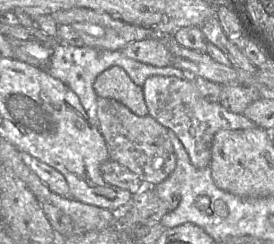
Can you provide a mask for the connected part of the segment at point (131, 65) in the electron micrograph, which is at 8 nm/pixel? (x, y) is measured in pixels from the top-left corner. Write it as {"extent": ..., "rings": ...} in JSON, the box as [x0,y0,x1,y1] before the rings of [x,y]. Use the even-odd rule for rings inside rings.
{"extent":[45,42,197,127],"rings":[[[59,42],[54,48],[51,61],[45,70],[51,76],[59,79],[66,84],[72,91],[79,97],[82,106],[84,107],[89,120],[92,124],[99,127],[99,120],[97,116],[97,99],[98,96],[94,90],[93,84],[96,77],[106,69],[118,66],[126,71],[130,79],[138,86],[144,86],[147,78],[151,76],[173,76],[179,79],[194,78],[197,76],[189,76],[186,71],[180,70],[173,66],[155,67],[152,65],[144,64],[126,57],[121,50],[110,51],[99,49],[95,47],[75,47],[63,42]]]}

